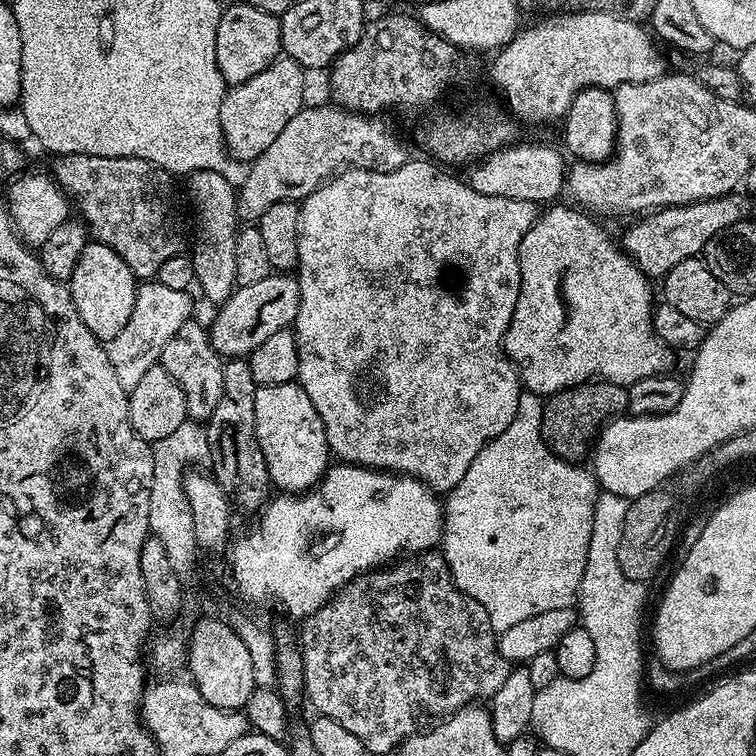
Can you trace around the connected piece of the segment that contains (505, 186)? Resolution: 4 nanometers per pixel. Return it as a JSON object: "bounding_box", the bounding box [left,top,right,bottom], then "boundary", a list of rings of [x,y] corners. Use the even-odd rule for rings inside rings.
{"bounding_box":[466,144,566,206],"boundary":[[[520,144],[517,148],[505,146],[497,148],[487,158],[473,163],[467,169],[466,183],[478,194],[514,198],[518,202],[530,202],[537,206],[555,201],[559,192],[566,188],[566,163],[552,148],[542,148],[538,144]]]}

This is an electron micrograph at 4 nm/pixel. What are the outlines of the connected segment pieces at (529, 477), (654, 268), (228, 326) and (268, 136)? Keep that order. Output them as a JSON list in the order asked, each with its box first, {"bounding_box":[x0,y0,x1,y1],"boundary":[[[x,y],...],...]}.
[{"bounding_box":[442,391,598,634],"boundary":[[[521,391],[514,422],[470,462],[470,470],[462,474],[462,482],[447,493],[442,504],[442,555],[452,580],[486,610],[492,631],[497,634],[525,618],[542,614],[542,610],[569,607],[577,599],[586,566],[598,485],[587,467],[563,460],[549,450],[540,433],[543,409],[544,400],[535,392]]]},{"bounding_box":[622,191,749,278],"boundary":[[[739,191],[726,196],[715,196],[709,200],[699,200],[693,204],[671,204],[668,208],[657,208],[641,215],[637,224],[632,224],[624,232],[622,247],[636,265],[649,278],[663,278],[678,262],[691,256],[699,257],[706,242],[722,230],[734,226],[749,215],[747,195],[740,196]]]},{"bounding_box":[210,274,300,358],"boundary":[[[273,274],[254,282],[251,286],[239,286],[229,298],[215,310],[216,317],[210,323],[210,335],[214,350],[224,358],[247,358],[270,334],[292,328],[300,305],[300,282],[292,274]]]},{"bounding_box":[220,55,306,161],"boundary":[[[281,55],[273,64],[268,64],[262,74],[254,74],[254,78],[225,91],[220,107],[220,129],[224,135],[224,147],[233,161],[257,160],[262,150],[282,134],[286,122],[305,107],[304,76],[306,70],[301,64]]]}]

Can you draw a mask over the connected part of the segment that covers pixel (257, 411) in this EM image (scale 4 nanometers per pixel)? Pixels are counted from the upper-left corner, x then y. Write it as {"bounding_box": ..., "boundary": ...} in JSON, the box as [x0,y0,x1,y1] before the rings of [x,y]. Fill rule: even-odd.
{"bounding_box":[254,383,330,494],"boundary":[[[299,383],[259,385],[254,394],[254,426],[258,434],[258,446],[262,446],[262,458],[266,458],[269,481],[275,487],[277,484],[281,493],[303,494],[320,483],[330,467],[328,439],[322,418],[318,418],[318,410],[314,410],[314,402],[306,398],[306,390],[302,390]]]}

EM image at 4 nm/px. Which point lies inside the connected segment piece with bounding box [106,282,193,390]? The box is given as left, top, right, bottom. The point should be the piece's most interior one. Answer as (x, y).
(159, 312)

